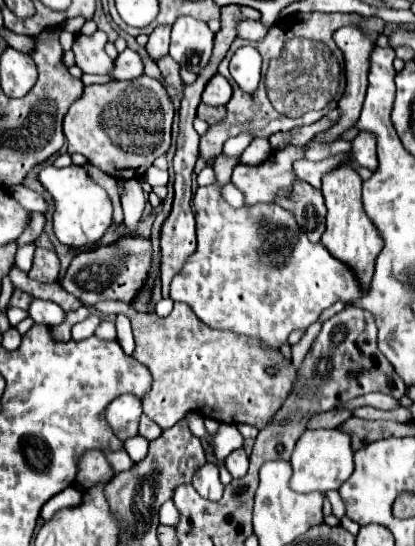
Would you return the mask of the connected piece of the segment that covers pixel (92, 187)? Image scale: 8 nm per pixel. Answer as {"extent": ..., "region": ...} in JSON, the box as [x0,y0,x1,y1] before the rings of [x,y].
{"extent":[38,165,112,249],"region":[[[48,165],[38,173],[38,179],[50,191],[50,195],[56,203],[54,233],[60,243],[82,249],[82,247],[102,239],[102,235],[112,225],[112,203],[110,203],[108,193],[88,177],[84,167],[70,165],[70,167],[58,169],[54,165]]]}

